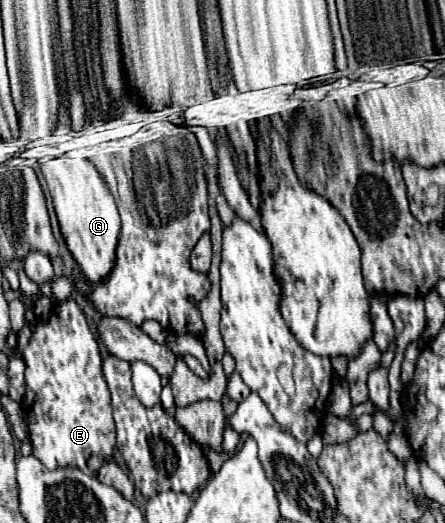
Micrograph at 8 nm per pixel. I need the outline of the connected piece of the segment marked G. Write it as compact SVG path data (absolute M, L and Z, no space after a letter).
M54 158L42 164L42 174L52 194L56 216L70 254L82 268L86 280L92 284L100 284L114 270L116 248L122 228L116 202L108 192L106 182L88 160Z

